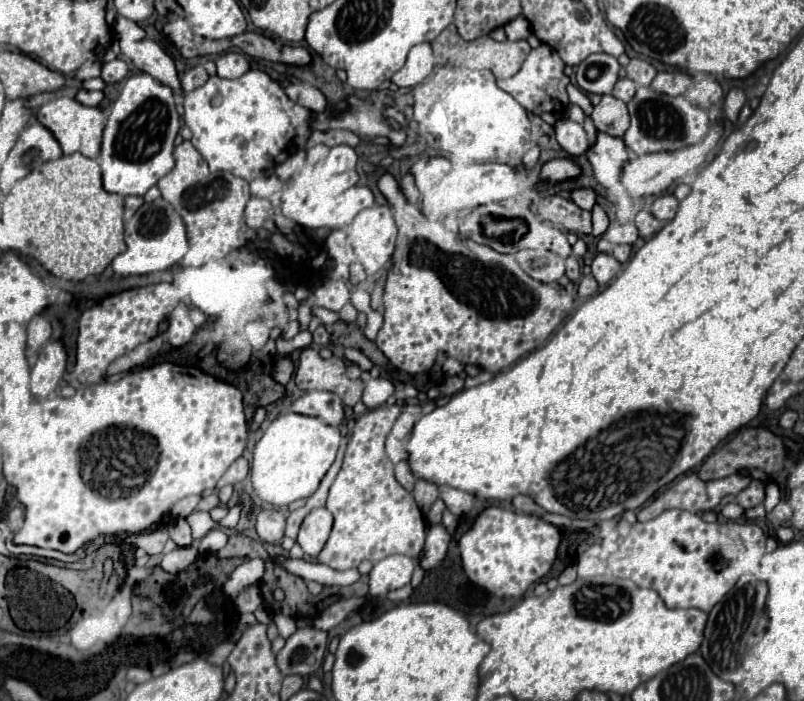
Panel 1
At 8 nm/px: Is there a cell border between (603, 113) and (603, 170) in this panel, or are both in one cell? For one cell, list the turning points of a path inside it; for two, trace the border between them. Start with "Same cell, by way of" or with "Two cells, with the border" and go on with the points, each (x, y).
Two cells, with the border (598, 131), (601, 131), (602, 133), (608, 133), (608, 135), (623, 136)

